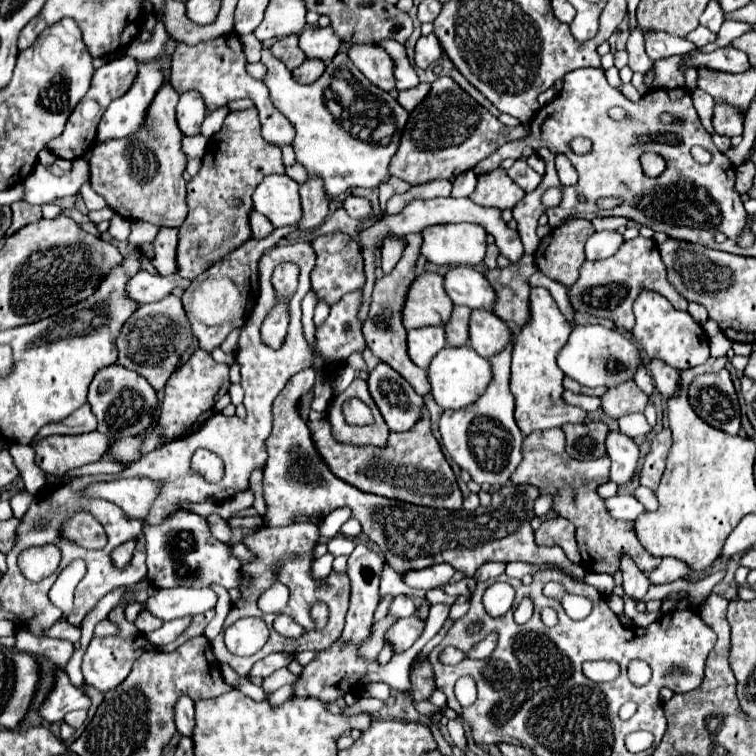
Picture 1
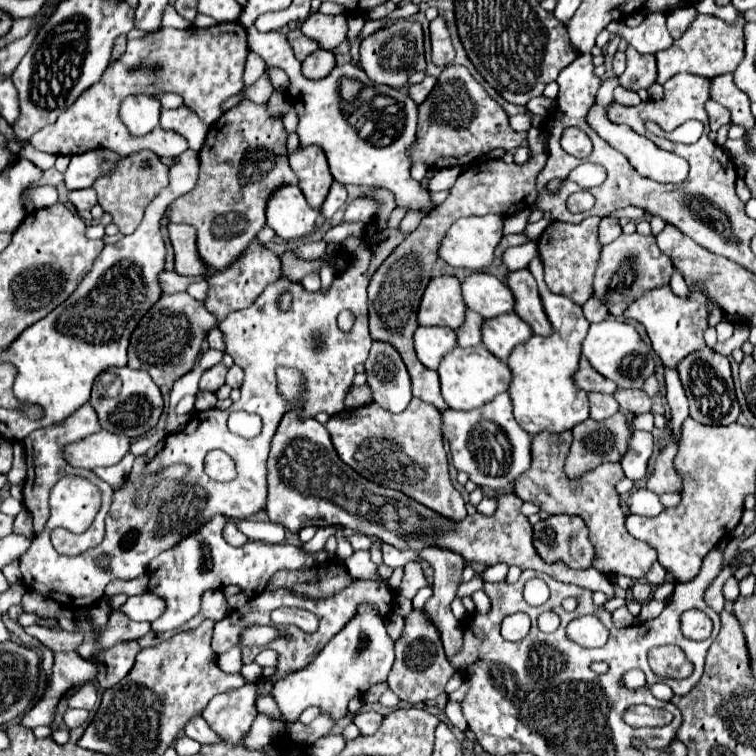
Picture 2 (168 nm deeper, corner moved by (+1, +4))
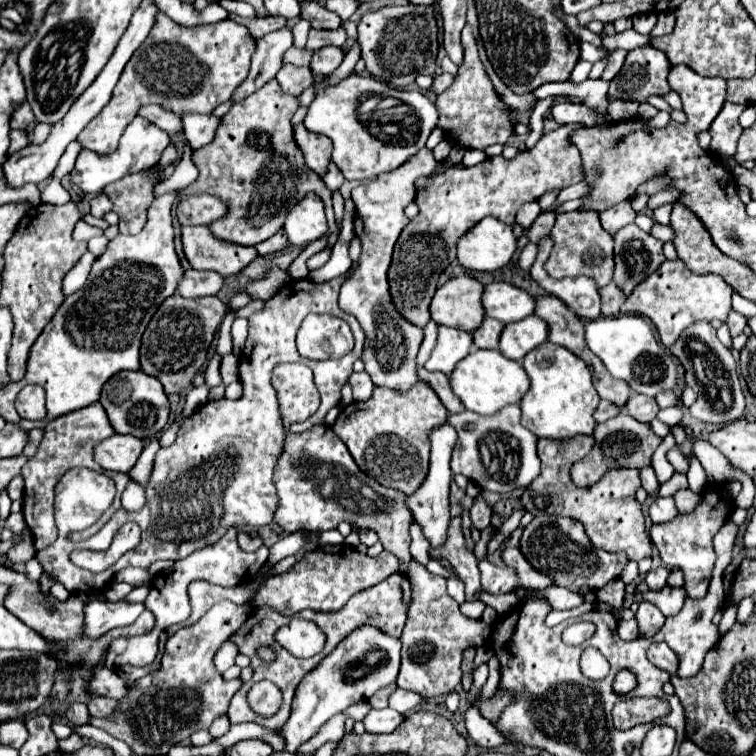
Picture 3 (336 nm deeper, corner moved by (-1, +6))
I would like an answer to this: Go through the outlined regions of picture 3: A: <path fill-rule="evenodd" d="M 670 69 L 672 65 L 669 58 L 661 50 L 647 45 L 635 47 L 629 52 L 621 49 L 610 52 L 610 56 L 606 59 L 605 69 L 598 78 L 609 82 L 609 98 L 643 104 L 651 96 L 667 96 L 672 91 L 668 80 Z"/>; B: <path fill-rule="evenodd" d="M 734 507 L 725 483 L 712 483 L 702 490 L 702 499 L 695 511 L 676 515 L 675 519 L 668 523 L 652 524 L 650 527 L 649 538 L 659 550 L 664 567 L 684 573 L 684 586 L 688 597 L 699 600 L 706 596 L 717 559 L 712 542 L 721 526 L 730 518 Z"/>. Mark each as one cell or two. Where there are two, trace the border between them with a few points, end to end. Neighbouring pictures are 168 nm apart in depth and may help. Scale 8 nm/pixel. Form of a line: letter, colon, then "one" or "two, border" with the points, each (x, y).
A: two, border (627, 52), (620, 69), (610, 79), (610, 82)
B: one

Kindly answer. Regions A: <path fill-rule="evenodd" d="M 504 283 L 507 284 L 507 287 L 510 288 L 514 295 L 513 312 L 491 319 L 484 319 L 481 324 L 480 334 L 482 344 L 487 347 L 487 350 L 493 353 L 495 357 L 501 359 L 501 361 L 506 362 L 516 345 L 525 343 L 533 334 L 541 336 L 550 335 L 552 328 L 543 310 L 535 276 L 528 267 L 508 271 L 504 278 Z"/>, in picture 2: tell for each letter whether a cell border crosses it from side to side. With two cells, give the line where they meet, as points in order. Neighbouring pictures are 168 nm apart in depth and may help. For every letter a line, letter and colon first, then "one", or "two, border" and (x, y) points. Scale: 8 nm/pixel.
A: two, border (513, 312), (524, 322), (534, 333)

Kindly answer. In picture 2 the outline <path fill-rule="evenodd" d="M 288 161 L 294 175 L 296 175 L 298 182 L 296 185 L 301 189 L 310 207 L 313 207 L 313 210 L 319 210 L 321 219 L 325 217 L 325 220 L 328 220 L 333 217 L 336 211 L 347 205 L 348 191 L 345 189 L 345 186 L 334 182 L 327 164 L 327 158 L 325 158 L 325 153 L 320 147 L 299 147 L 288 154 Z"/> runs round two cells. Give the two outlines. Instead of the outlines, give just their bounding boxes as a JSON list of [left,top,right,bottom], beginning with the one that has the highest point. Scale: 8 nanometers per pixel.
[[288,146,334,210],[319,182,348,220]]

